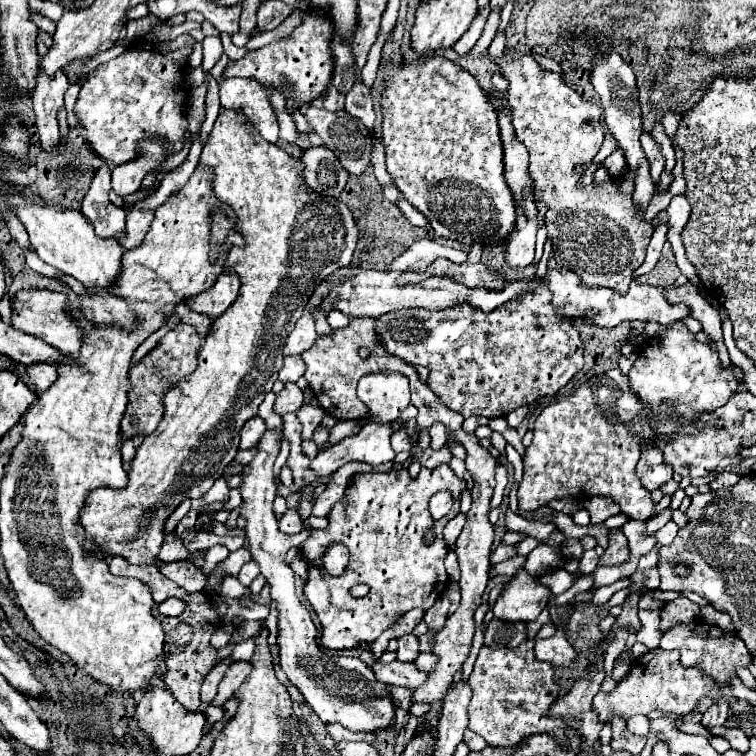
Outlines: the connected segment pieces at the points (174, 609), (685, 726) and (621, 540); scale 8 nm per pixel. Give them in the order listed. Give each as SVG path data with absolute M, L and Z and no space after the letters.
M167 598L165 602L159 604L159 614L163 616L179 616L185 610L185 602L179 598Z
M677 720L676 726L679 730L687 734L702 735L705 736L707 739L711 739L714 737L708 730L703 728L700 723L688 722L685 720Z
M613 530L609 534L609 548L601 556L599 564L601 566L619 566L619 564L627 562L629 558L631 558L631 552L629 552L629 546L627 546L627 538L623 536L623 532Z

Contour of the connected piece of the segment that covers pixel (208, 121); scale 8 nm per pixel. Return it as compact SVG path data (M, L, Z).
M215 79L205 80L207 83L207 95L205 100L205 120L201 126L201 143L207 142L215 120L221 108L219 100L219 85Z

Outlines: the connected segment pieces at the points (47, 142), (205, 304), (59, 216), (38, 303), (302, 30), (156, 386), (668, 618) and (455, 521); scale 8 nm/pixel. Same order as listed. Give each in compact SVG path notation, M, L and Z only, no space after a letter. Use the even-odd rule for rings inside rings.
M37 68L35 74L35 90L33 90L33 110L35 110L35 124L39 128L41 146L51 152L59 142L59 122L57 112L63 108L63 94L71 86L67 76L59 70L53 78L41 74Z
M223 272L221 278L217 278L217 282L209 290L205 290L193 298L187 298L187 306L195 312L217 318L233 304L233 300L237 298L239 286L241 284L239 284L237 274Z
M5 184L5 190L9 190L5 200L15 208L17 218L23 222L23 226L29 232L31 246L37 250L37 254L39 254L39 258L43 262L59 268L67 276L77 278L79 282L83 282L87 288L91 288L99 296L113 296L113 294L109 294L109 286L113 286L113 282L117 282L117 274L121 274L121 258L123 258L123 248L113 238L99 238L93 232L93 224L89 222L89 218L83 216L79 210L63 210L61 212L61 210L53 210L53 208L41 208L37 204L25 202L23 196L21 196L21 188L19 186L9 188Z
M21 290L13 298L13 318L11 324L35 338L41 338L49 346L61 350L63 354L77 354L81 350L81 328L75 324L71 308L65 304L65 294L51 290Z
M309 8L303 16L303 24L299 24L291 36L287 36L281 42L273 42L269 46L263 46L259 50L249 52L245 58L229 62L227 68L223 70L225 78L233 76L247 76L255 78L263 86L275 86L285 92L287 98L287 110L293 112L295 108L313 102L315 98L321 98L327 90L327 84L333 74L333 58L331 58L331 48L329 40L333 34L333 24L325 14L319 14L317 10ZM283 76L293 84L293 94L285 90Z
M179 324L171 332L167 332L155 350L151 350L139 364L129 370L129 404L125 416L121 420L121 440L135 440L143 438L143 434L151 434L161 422L165 406L161 398L165 398L165 390L173 388L179 378L185 376L185 366L193 366L191 372L197 368L197 350L201 346L199 334L189 324Z
M677 598L673 602L667 602L667 606L661 610L661 632L673 628L675 624L691 622L697 616L699 616L699 606L687 598Z
M457 514L455 518L451 518L451 520L447 522L447 526L445 526L445 530L443 530L443 536L445 536L445 542L447 542L449 546L453 546L455 540L457 540L457 536L461 534L461 530L463 530L463 526L465 526L465 518L467 518L467 514Z

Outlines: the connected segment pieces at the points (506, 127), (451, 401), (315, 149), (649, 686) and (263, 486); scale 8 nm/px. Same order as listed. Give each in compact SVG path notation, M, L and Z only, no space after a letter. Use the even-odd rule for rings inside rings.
M509 116L499 118L499 128L501 128L503 148L505 148L505 180L513 192L517 206L523 208L523 214L527 218L535 218L537 208L535 208L533 194L529 192L529 174L527 174L529 152L515 138L515 130L513 130Z
M537 288L521 302L511 300L489 314L467 302L439 312L417 308L389 312L377 318L377 334L389 354L399 356L413 366L427 366L431 390L437 392L449 410L459 412L463 418L503 418L521 406L557 394L583 366L583 342L579 332L571 320L561 320L551 304L551 292L547 288Z
M311 146L301 152L303 178L315 192L323 196L339 196L349 180L347 170L343 170L337 156L325 146Z
M653 648L645 656L633 660L627 676L617 682L613 692L597 692L593 710L599 714L599 720L605 726L611 726L613 716L623 716L627 720L633 714L649 714L653 710L659 710L663 714L687 714L703 696L707 696L707 692L713 690L713 686L715 682L701 670L681 666L677 650Z
M267 430L257 448L257 456L249 462L251 470L241 482L241 494L245 502L241 516L247 520L245 532L251 544L249 550L255 562L261 566L261 574L271 584L271 598L279 604L281 668L323 722L337 722L353 732L371 732L377 728L385 728L391 724L391 718L395 714L395 704L391 700L387 684L377 682L373 670L361 658L327 654L317 646L317 626L313 624L309 610L297 598L293 570L283 562L287 550L293 546L301 546L305 536L309 536L313 529L305 527L293 536L279 532L277 518L271 506L277 492L273 480L273 462L279 454L279 436Z

